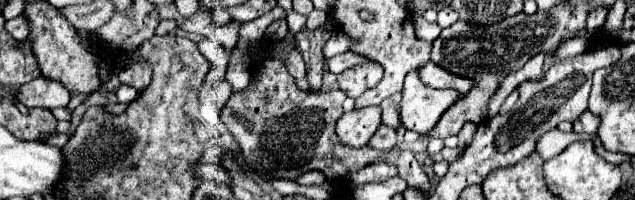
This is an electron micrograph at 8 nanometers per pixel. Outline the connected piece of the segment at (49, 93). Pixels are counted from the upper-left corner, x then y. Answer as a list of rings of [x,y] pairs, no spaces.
[[[37,77],[35,81],[31,81],[19,89],[17,99],[25,107],[43,107],[43,109],[51,111],[55,107],[65,107],[69,103],[71,95],[59,81],[51,81],[47,77]]]

